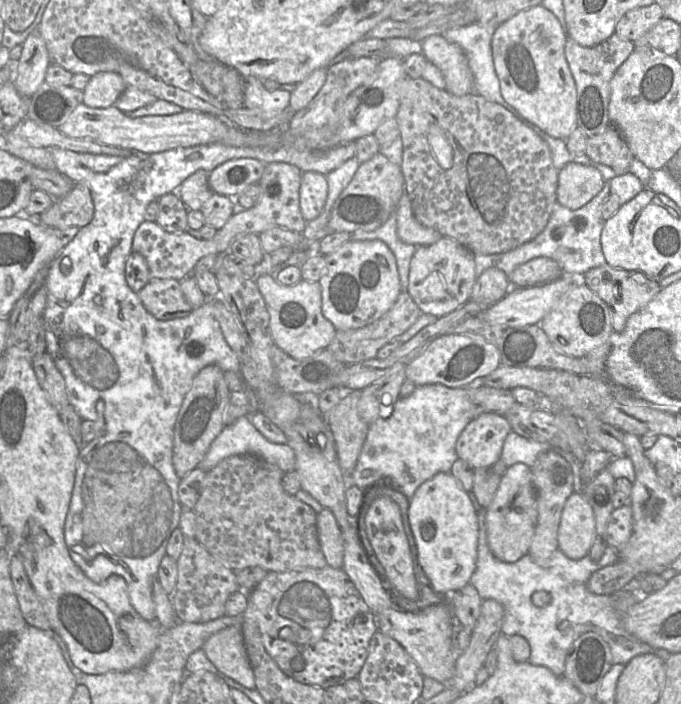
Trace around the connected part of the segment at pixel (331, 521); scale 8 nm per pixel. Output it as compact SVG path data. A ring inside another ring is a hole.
M328 508L317 514L318 540L327 562L332 568L342 568L344 557L344 541L337 520Z

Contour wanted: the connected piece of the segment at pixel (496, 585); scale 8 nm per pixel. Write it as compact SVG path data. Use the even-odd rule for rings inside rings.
M480 505L480 511L477 512L478 555L469 584L476 588L482 600L493 599L503 605L505 617L502 634L508 637L520 635L528 641L531 664L545 666L556 676L564 676L566 656L574 640L587 631L597 633L607 642L613 664L624 666L637 655L653 653L653 647L629 634L622 625L623 615L643 594L618 592L613 595L598 595L585 586L599 567L608 567L619 560L619 552L615 548L608 547L598 563L592 559L590 551L585 557L574 560L560 549L552 553L547 567L538 565L530 553L513 563L502 562L493 555L488 545L486 511ZM539 590L550 594L550 602L541 607L532 601L533 593Z

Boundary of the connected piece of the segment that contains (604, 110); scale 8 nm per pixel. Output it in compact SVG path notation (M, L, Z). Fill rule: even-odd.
M613 34L593 47L583 47L567 39L564 54L573 76L577 92L577 125L588 138L604 132L611 126L609 119L610 81L617 69L635 50L635 44Z

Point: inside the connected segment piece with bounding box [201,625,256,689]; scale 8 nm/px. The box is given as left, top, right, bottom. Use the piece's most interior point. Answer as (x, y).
(225, 649)

